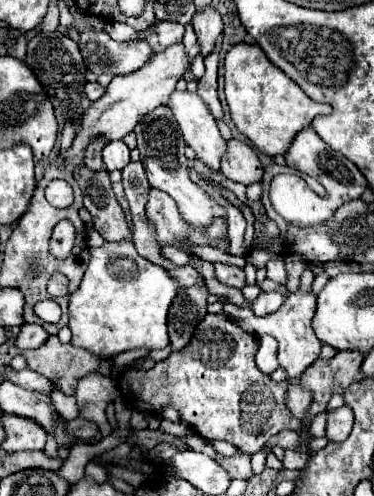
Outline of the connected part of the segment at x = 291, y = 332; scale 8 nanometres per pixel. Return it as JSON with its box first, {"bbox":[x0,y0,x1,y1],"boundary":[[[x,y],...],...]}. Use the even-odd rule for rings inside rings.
{"bbox":[224,290,322,442],"boundary":[[[300,290],[292,292],[286,298],[286,304],[282,304],[282,308],[278,308],[278,312],[274,312],[270,316],[264,316],[264,318],[254,316],[254,312],[250,308],[242,308],[242,306],[236,306],[232,302],[224,304],[224,314],[232,322],[238,322],[240,328],[244,328],[250,334],[266,332],[266,334],[270,334],[278,340],[278,344],[280,344],[278,360],[280,360],[280,366],[286,370],[286,380],[288,380],[286,406],[302,422],[302,428],[300,428],[300,440],[302,442],[310,440],[310,430],[308,430],[308,424],[306,424],[306,416],[308,416],[308,408],[312,404],[312,392],[300,386],[300,376],[308,368],[308,364],[314,364],[314,360],[320,358],[320,348],[322,348],[322,342],[316,338],[316,334],[312,330],[314,312],[316,312],[316,294],[314,292],[300,292]]]}

